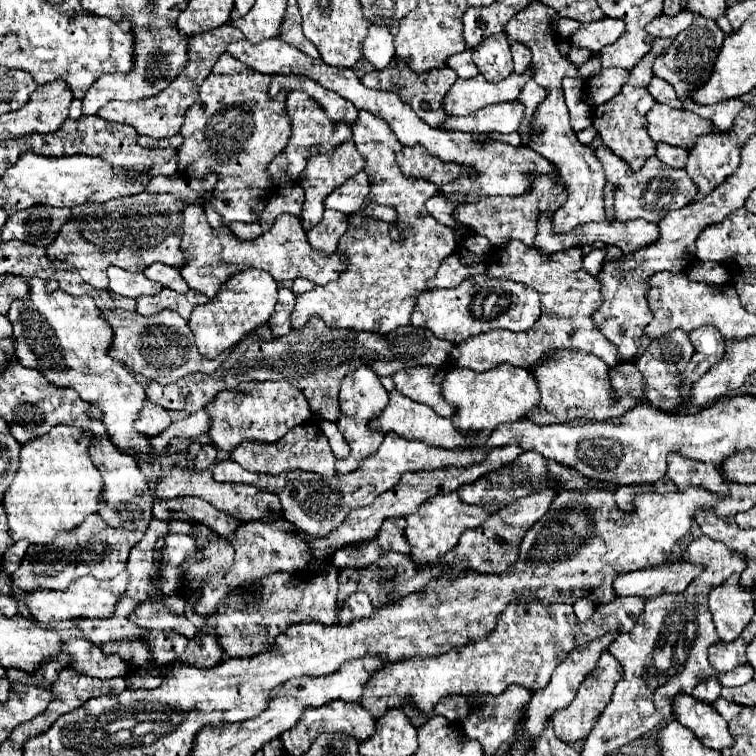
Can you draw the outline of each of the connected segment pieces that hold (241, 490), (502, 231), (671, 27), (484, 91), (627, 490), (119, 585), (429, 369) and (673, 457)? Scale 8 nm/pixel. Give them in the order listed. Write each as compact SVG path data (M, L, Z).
M175 466L169 470L169 474L157 484L155 488L157 498L169 500L171 496L199 496L205 502L213 504L217 510L225 512L225 514L233 514L239 516L241 520L263 520L263 522L273 522L277 520L283 510L281 510L281 502L277 498L277 494L271 494L267 490L255 488L255 486L243 486L243 484L221 484L217 480L213 480L213 472L205 470L205 472L189 472L187 468Z
M537 176L533 182L533 190L529 194L521 198L493 196L493 198L485 198L485 202L475 202L475 204L463 202L463 215L454 215L454 218L469 226L475 234L489 238L493 246L503 246L511 240L521 240L525 246L533 246L539 212L553 214L555 210L561 208L563 202L565 202L565 188L557 186L551 176Z
M683 10L677 16L661 14L651 22L651 34L655 38L675 38L681 30L691 26L693 18L695 18L695 14L689 12L689 10Z
M533 70L529 74L511 74L509 78L493 84L481 78L477 74L475 78L457 78L457 82L451 86L447 96L443 98L443 110L445 114L453 116L469 116L471 112L497 104L497 102L511 102L521 92L523 84L533 76Z
M635 484L635 486L619 486L615 490L615 504L619 510L623 512L631 512L633 510L633 500L637 494L641 492L655 492L653 484Z
M91 576L77 578L67 590L63 592L53 592L53 590L33 590L27 592L23 598L23 604L29 610L29 616L37 622L43 624L55 624L61 620L71 620L71 618L109 618L113 614L115 604L126 591L128 582L123 582L123 577L115 577L111 580L95 580Z
M449 360L443 366L415 366L399 370L393 374L395 390L407 398L413 398L415 402L425 402L443 418L453 418L453 406L441 396L441 382L453 368L455 364Z
M679 452L669 454L667 476L677 484L679 490L689 488L689 486L699 486L713 494L729 496L729 486L721 478L721 470L717 466L685 458Z

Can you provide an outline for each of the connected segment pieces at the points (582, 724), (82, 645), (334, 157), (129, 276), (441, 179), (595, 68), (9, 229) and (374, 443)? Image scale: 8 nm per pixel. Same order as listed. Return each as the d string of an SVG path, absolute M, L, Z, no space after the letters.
M607 650L601 654L595 670L585 678L585 682L579 686L577 698L561 712L553 714L553 730L555 736L565 742L565 744L573 744L577 740L585 740L589 736L591 726L597 722L597 718L601 716L601 712L605 710L605 706L611 702L611 694L615 690L615 684L621 680L621 664L615 660L615 656L611 656Z
M71 636L65 642L65 650L73 654L73 668L77 668L77 672L85 676L109 680L127 674L127 664L123 662L123 658L101 658L101 650L81 636Z
M353 142L341 144L337 150L333 150L333 154L317 154L317 158L311 158L307 162L307 168L303 170L301 178L297 180L299 186L305 190L305 204L303 204L303 212L301 212L301 222L303 222L305 230L311 230L315 224L321 222L323 210L325 210L323 200L335 188L339 188L347 178L351 178L353 174L363 170L363 166L365 166L365 160L361 158L361 154L357 154L357 148L353 146Z
M109 268L109 290L127 296L127 298L137 298L143 294L159 294L163 290L161 284L149 280L143 272L127 272L121 268Z
M423 146L415 148L403 148L401 154L397 154L397 164L401 166L403 174L423 178L427 182L433 182L435 186L445 186L457 178L465 178L465 170L457 164L441 162L439 158L433 158L427 154Z
M595 53L591 58L582 66L578 68L579 76L585 81L590 77L597 75L601 70L600 55Z
M31 206L7 218L3 240L25 240L35 246L49 246L61 226L69 220L69 210L53 206Z
M361 366L359 370L355 370L353 374L349 374L341 380L337 426L343 432L347 444L351 446L351 454L345 460L337 460L337 472L341 472L341 474L355 472L355 470L359 470L359 466L365 458L369 458L377 452L383 438L381 438L381 434L375 434L373 430L369 430L369 418L373 418L373 414L379 414L385 408L385 402L387 402L387 390L381 386L379 376L373 374L373 370L369 366Z

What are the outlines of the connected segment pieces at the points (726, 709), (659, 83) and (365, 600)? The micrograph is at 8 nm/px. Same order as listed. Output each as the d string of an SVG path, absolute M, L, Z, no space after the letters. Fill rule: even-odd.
M717 698L715 702L713 702L713 706L715 706L715 710L729 722L729 720L733 720L739 712L741 712L741 708L743 706L739 706L739 704L735 704L735 702L729 702L729 700L725 700L725 698Z
M655 76L655 78L649 82L647 90L649 90L649 94L651 94L657 102L667 104L667 106L671 106L671 108L683 108L683 102L677 98L677 94L675 94L675 90L673 90L673 86L671 86L669 82L665 82L665 80L661 80L661 78Z
M363 592L351 594L345 608L339 612L339 618L343 624L351 624L355 620L363 620L363 618L371 618L371 616L373 616L373 604L371 604L369 596Z

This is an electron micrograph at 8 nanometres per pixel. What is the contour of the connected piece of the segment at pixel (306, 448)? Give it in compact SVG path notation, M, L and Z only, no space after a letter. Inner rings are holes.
M309 422L297 426L297 438L285 436L281 438L281 442L277 442L277 446L257 446L257 442L243 442L241 446L237 446L237 450L233 450L231 460L239 462L249 472L261 472L271 476L277 476L289 470L305 470L305 472L315 472L321 476L335 474L335 456L329 448L329 442L325 434L321 432L321 428L309 426Z

